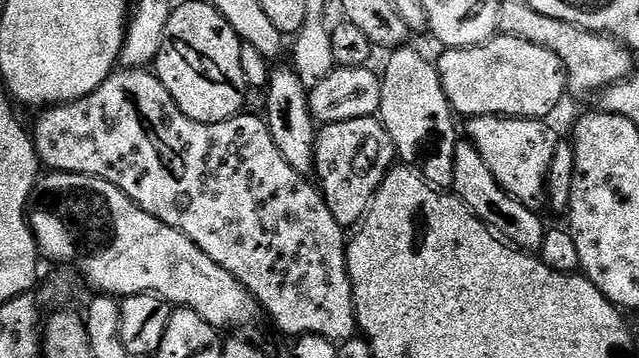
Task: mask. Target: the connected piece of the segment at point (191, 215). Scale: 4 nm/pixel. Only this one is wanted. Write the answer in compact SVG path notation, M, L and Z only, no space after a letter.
M147 67L116 69L92 95L84 95L81 99L51 105L38 112L39 120L35 123L35 131L33 127L35 152L39 154L40 164L51 171L72 171L82 175L96 175L117 185L138 207L144 207L170 227L188 235L206 255L213 257L213 261L217 261L226 271L233 273L251 290L262 310L266 314L267 311L271 314L276 325L285 334L292 335L292 337L321 335L332 341L356 338L355 302L353 301L351 278L347 272L348 240L345 238L345 228L337 225L333 213L329 213L329 205L318 186L308 176L301 175L297 169L293 169L293 165L289 165L289 161L285 161L285 157L281 157L281 149L277 149L266 122L260 116L258 119L255 115L247 114L240 113L234 115L232 119L226 119L220 123L198 123L185 117L185 113L181 113L177 101L173 101L169 89L165 89L165 85L159 80L154 70Z

